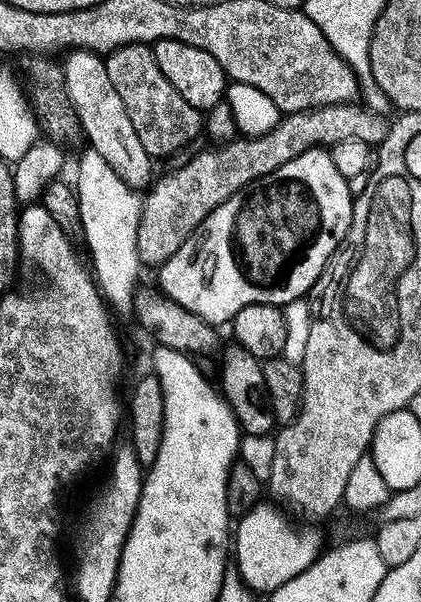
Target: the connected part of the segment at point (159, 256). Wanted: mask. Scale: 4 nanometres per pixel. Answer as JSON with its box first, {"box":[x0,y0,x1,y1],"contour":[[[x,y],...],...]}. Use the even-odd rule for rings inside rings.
{"box":[137,102,390,268],"contour":[[[354,102],[339,103],[335,107],[315,107],[310,112],[295,111],[286,114],[277,122],[275,129],[271,129],[266,135],[238,137],[232,139],[230,143],[209,145],[206,151],[191,156],[182,167],[167,172],[162,179],[160,176],[148,190],[149,196],[147,194],[144,196],[137,234],[137,256],[146,268],[160,268],[162,263],[166,263],[181,248],[183,241],[187,241],[189,234],[195,231],[216,207],[223,205],[223,201],[227,201],[250,183],[262,179],[264,175],[269,175],[275,169],[287,165],[287,161],[299,157],[312,147],[331,149],[339,141],[367,141],[370,145],[381,144],[389,132],[390,120],[384,119],[379,112],[380,110],[356,105]]]}

